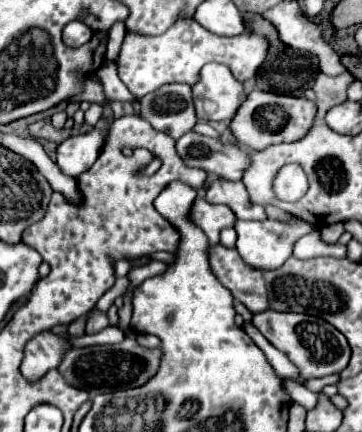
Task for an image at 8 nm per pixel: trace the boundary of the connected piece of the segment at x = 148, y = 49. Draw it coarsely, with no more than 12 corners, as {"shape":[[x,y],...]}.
{"shape":[[193,18],[161,36],[125,32],[117,68],[135,98],[195,84],[207,62],[243,82],[267,40],[215,36]]}

